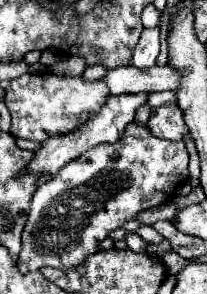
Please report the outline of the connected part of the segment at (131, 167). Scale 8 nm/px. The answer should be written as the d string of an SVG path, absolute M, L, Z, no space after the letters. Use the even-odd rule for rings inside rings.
M130 123L118 143L94 147L92 151L86 151L80 159L68 163L68 167L64 167L64 171L60 171L56 179L40 185L32 197L28 223L22 231L22 253L18 263L20 273L38 271L46 265L66 269L84 263L88 255L98 251L98 243L102 239L106 239L114 229L122 227L122 223L134 219L136 213L172 201L176 187L190 179L188 159L190 155L182 141L158 139L150 133L148 127Z

